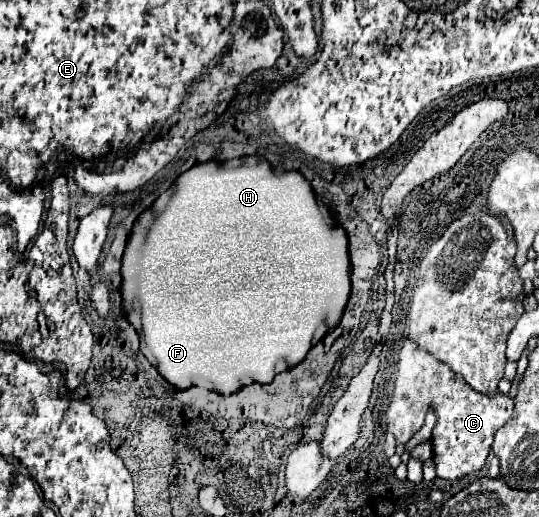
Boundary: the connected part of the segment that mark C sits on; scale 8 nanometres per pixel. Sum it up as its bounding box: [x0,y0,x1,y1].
[387,339,513,481]

